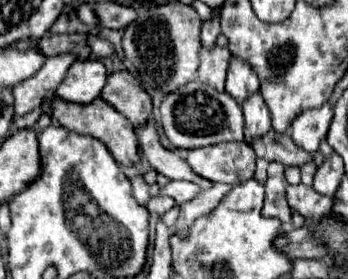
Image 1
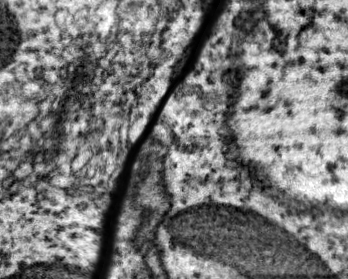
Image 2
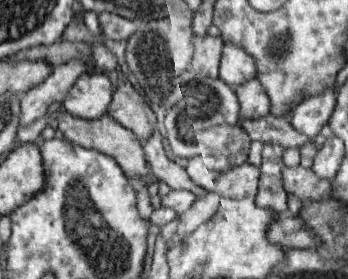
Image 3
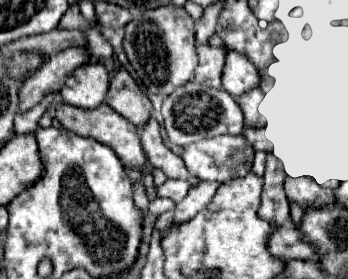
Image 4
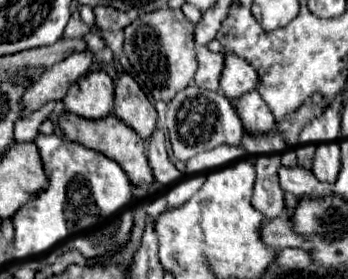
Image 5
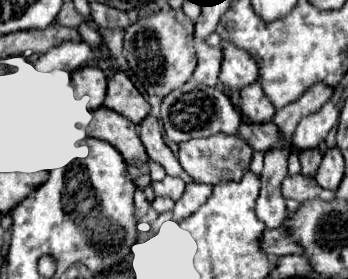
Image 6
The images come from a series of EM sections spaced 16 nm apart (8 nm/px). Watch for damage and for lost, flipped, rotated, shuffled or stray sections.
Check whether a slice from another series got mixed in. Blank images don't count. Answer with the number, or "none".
2

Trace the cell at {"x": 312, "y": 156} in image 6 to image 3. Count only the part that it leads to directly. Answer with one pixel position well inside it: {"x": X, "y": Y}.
{"x": 308, "y": 153}

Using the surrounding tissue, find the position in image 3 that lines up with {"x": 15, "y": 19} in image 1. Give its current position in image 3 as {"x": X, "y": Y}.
{"x": 28, "y": 25}

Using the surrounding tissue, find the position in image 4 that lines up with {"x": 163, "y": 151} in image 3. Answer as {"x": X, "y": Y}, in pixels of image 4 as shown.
{"x": 160, "y": 140}

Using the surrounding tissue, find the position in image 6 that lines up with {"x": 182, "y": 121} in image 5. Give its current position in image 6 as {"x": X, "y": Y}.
{"x": 177, "y": 113}

